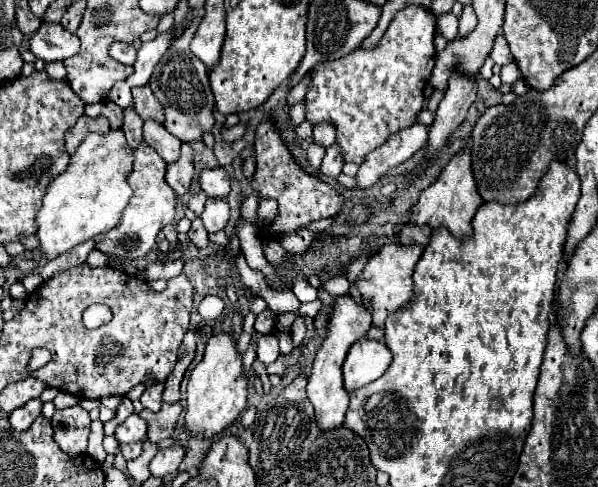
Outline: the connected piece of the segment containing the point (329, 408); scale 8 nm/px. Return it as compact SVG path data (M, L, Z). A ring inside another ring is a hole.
M350 295L338 297L328 323L328 337L324 339L322 347L316 353L312 373L308 377L308 387L306 387L308 399L316 411L316 425L320 427L320 431L334 431L344 425L344 415L348 409L348 391L342 385L342 365L348 355L348 349L356 341L360 341L370 327L372 327L372 315L364 305L358 305Z

